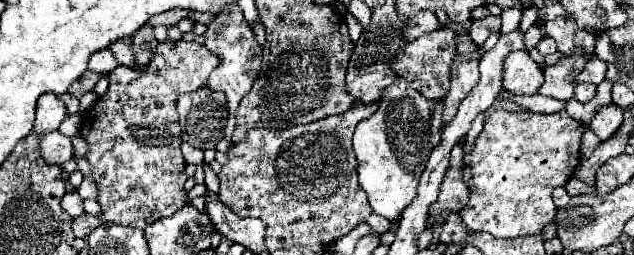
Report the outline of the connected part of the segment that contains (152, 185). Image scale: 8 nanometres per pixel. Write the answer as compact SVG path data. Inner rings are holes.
M179 41L177 49L161 43L157 47L155 61L151 61L147 71L131 71L131 67L115 67L109 73L109 89L95 101L83 119L79 135L87 141L87 161L93 169L93 179L97 185L97 203L101 205L99 217L95 221L87 221L87 215L79 215L73 219L73 235L75 239L85 239L93 229L105 223L129 225L145 229L147 225L159 221L161 217L171 217L179 207L187 205L185 191L185 159L181 155L181 127L177 123L177 97L181 93L193 93L195 89L205 87L209 73L217 67L217 57L209 53L201 43Z

